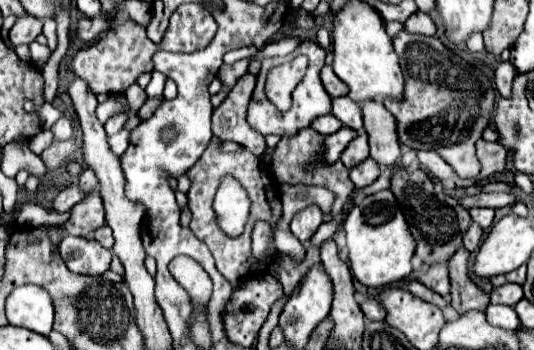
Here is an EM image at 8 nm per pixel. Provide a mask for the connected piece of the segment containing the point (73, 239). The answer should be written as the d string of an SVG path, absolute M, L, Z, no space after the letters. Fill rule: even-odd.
M62 236L60 254L66 266L76 274L102 276L110 268L112 254L106 252L96 240L86 240L80 236Z

